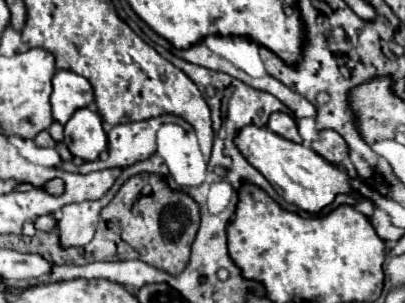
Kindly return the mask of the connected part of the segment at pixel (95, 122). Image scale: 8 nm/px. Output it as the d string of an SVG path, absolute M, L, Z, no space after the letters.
M89 108L77 110L65 124L65 144L73 156L89 162L107 150L107 134L101 116Z

